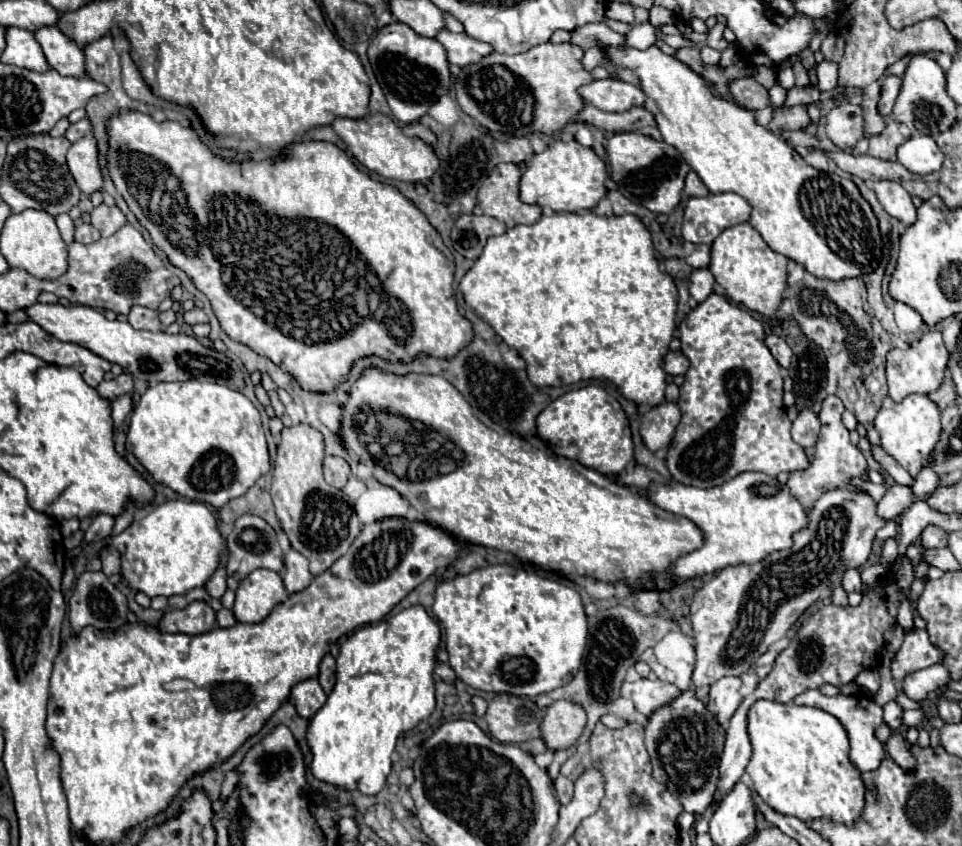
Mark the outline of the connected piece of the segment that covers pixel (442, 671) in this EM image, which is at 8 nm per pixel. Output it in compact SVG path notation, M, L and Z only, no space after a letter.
M442 648L440 652L438 652L438 664L436 664L436 676L438 678L442 678L446 684L454 684L454 680L456 680L456 672L452 670L452 666L450 666L450 662L448 662L448 654L446 654L446 650Z

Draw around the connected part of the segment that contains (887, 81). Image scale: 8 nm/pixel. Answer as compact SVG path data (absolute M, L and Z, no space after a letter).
M886 76L882 80L882 94L880 94L880 102L878 102L878 112L882 116L888 116L892 112L892 106L900 92L900 84L902 84L902 80L898 76Z

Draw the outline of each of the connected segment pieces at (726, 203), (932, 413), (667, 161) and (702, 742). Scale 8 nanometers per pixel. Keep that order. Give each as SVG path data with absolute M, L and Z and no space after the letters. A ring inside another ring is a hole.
M732 192L690 198L683 215L682 239L694 244L712 244L730 226L748 222L750 204Z
M910 394L902 402L882 406L874 418L874 426L880 434L880 446L904 468L910 476L916 476L928 458L934 454L934 444L940 438L940 410L924 394Z
M622 132L614 134L606 144L608 160L610 160L610 176L618 184L618 190L632 202L646 206L658 214L670 214L678 202L680 192L684 188L684 178L690 172L690 166L684 162L680 152L666 144L658 142L640 132ZM644 166L644 168L632 168Z
M692 690L682 692L672 704L656 710L650 720L648 720L648 728L646 728L646 748L654 766L654 778L664 784L668 788L670 794L674 794L684 810L702 816L708 806L714 802L716 796L716 782L718 782L718 762L720 762L720 754L724 748L724 728L714 720L712 712L706 708L704 702L700 702L698 698L694 698Z

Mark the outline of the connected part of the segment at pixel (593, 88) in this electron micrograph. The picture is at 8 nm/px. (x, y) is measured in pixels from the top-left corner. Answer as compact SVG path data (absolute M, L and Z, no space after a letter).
M616 78L592 80L590 84L580 86L578 94L584 102L606 112L626 112L634 106L642 106L646 100L642 88Z

